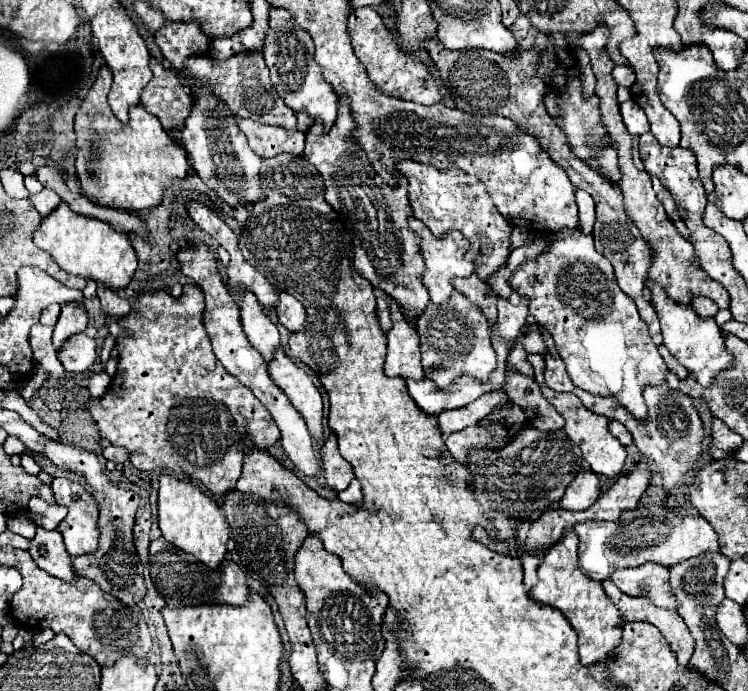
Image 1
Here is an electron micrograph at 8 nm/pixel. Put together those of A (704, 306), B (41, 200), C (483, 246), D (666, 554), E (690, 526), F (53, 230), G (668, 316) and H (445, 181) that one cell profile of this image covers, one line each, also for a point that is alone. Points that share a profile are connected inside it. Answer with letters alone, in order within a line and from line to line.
A
B
C H
D E
F
G

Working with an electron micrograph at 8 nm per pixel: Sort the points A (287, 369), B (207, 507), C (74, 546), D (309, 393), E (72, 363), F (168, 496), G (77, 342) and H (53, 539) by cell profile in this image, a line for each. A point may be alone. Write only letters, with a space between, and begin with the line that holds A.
A D
B F
C
E G
H

